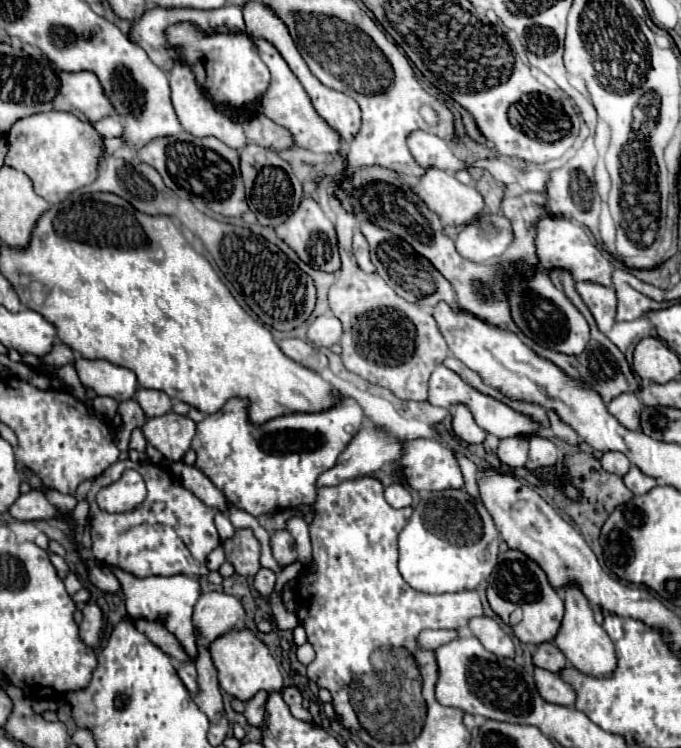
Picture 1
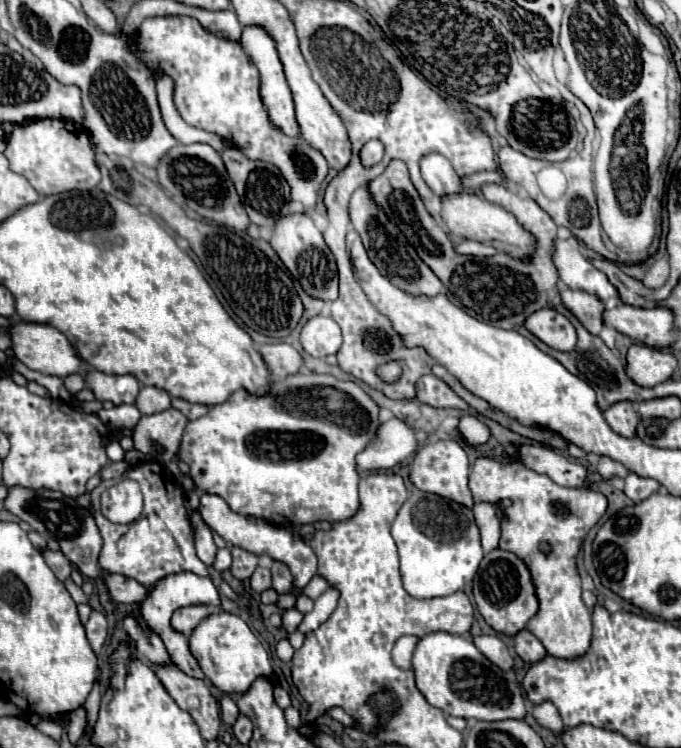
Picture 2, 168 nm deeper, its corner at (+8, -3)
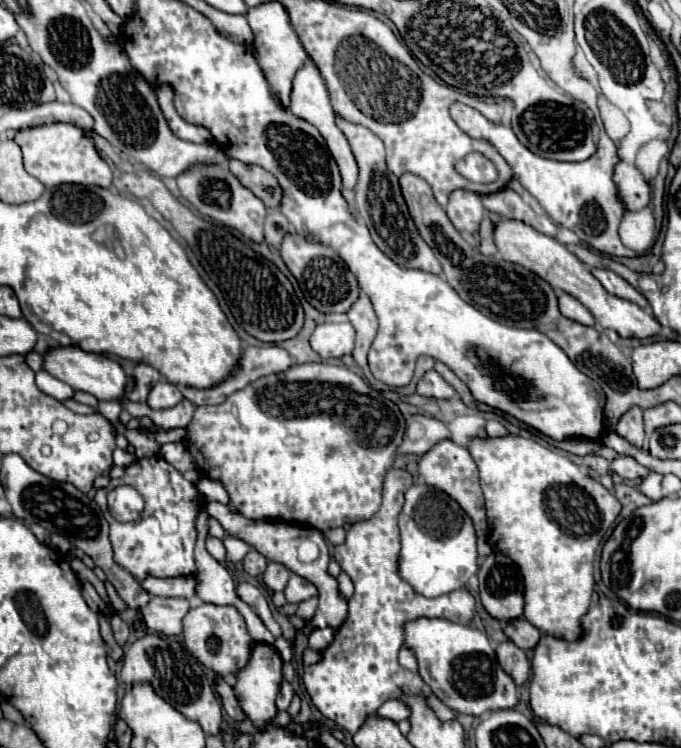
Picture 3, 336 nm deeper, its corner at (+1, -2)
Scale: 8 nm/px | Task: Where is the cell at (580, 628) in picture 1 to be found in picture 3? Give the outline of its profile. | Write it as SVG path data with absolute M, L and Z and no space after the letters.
M521 436L503 438L475 438L467 444L479 468L481 488L485 496L487 520L491 528L491 544L503 554L509 554L521 568L525 578L525 614L523 618L537 626L543 634L559 636L561 640L575 642L585 636L581 618L587 614L593 594L593 562L595 550L621 512L619 500L599 482L589 478L581 466L569 458L551 452L549 448Z

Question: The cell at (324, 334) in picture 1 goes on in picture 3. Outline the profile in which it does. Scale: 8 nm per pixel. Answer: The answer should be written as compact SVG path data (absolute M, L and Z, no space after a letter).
M325 322L313 330L309 342L311 348L321 358L341 358L345 354L351 354L355 342L355 330L349 322L343 324Z

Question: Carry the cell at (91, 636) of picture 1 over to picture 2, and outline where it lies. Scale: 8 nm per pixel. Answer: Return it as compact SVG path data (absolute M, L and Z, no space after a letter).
M92 611L88 623L84 625L86 627L86 635L88 635L88 641L92 645L92 649L98 653L108 637L108 621L106 617L100 613L100 611Z

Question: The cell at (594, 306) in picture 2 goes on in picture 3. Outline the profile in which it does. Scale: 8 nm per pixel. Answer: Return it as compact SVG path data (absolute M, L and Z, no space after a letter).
M557 290L557 296L559 296L559 310L563 316L567 316L575 322L581 322L585 326L595 326L593 314L577 298L573 298L571 294L567 294L563 290Z

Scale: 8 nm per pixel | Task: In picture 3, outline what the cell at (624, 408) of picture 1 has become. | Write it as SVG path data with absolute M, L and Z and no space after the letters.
M633 406L631 410L627 410L619 418L615 430L617 430L619 436L623 436L625 440L629 440L637 448L641 448L643 446L643 440L645 440L645 432L643 432L643 410L639 406Z

